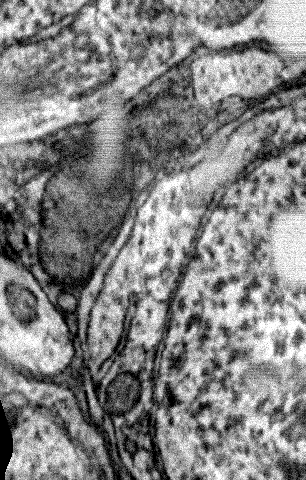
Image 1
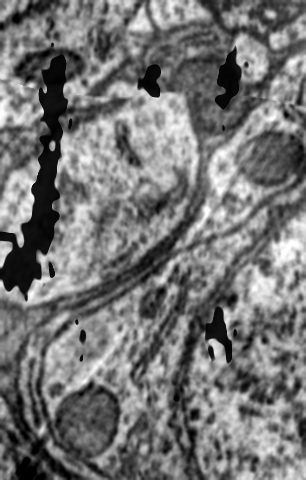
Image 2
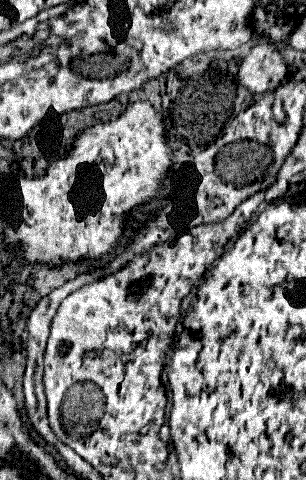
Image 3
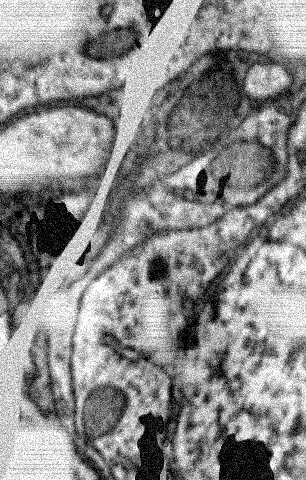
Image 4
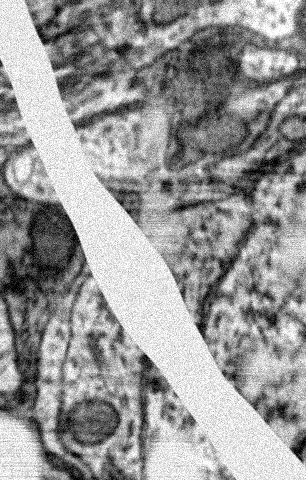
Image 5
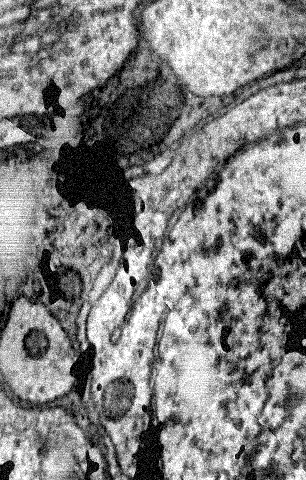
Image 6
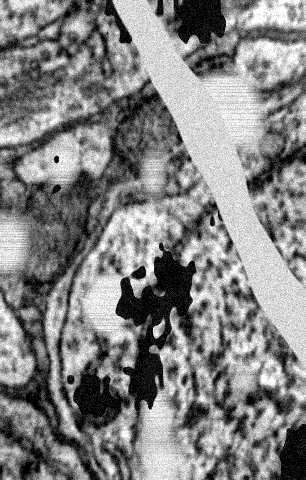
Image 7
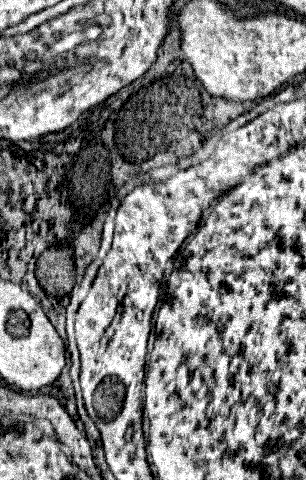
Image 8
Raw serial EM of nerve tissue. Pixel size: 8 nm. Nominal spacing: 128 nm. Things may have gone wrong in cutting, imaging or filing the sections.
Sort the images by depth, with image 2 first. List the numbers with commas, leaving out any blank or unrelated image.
2, 3, 4, 5, 7, 1, 8, 6

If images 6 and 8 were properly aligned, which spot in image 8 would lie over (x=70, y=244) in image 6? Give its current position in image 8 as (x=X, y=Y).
(x=60, y=235)

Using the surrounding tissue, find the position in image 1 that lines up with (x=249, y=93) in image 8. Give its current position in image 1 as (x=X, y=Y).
(x=254, y=93)

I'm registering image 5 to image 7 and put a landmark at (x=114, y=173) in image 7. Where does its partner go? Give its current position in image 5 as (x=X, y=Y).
(x=164, y=163)

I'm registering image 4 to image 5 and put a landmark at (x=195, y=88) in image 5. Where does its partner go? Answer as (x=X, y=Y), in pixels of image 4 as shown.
(x=193, y=121)

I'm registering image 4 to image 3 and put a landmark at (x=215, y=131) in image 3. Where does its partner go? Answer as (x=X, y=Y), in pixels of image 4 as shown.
(x=227, y=130)

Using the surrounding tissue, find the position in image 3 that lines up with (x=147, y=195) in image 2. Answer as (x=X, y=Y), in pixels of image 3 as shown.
(x=127, y=191)

